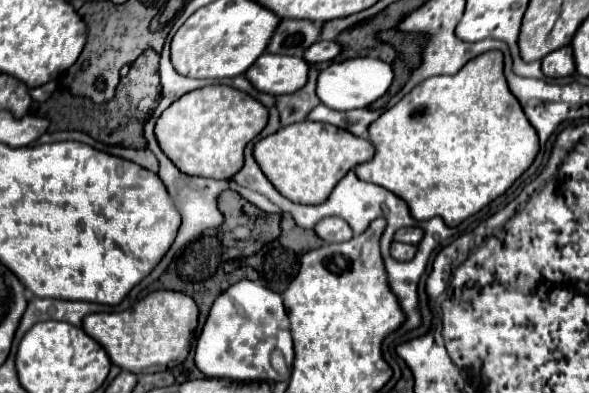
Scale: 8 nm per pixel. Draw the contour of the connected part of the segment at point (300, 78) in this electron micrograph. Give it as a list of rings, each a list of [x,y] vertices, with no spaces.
[[[263,53],[245,73],[257,91],[285,95],[301,89],[307,81],[309,65],[301,57]]]

